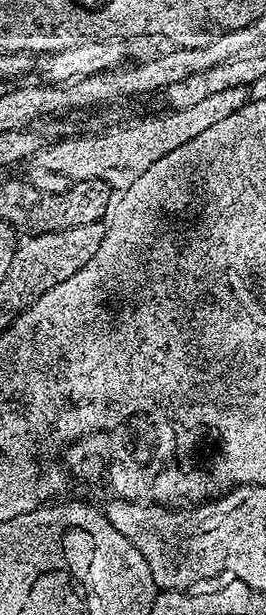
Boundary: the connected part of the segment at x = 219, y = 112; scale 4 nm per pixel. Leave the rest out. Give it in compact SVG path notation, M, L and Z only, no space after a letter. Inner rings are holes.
M238 86L225 88L206 96L198 104L181 110L168 110L161 118L142 118L138 122L132 122L129 126L116 126L113 130L104 130L101 134L92 134L87 138L80 134L77 138L64 138L61 142L52 142L45 145L37 152L34 165L40 170L45 170L45 175L55 176L60 180L73 182L99 182L105 188L113 191L124 190L150 164L162 160L166 152L174 152L174 148L182 148L186 140L194 140L194 136L202 136L206 128L218 124L218 120L226 120L230 112L238 112L248 101L249 87Z

